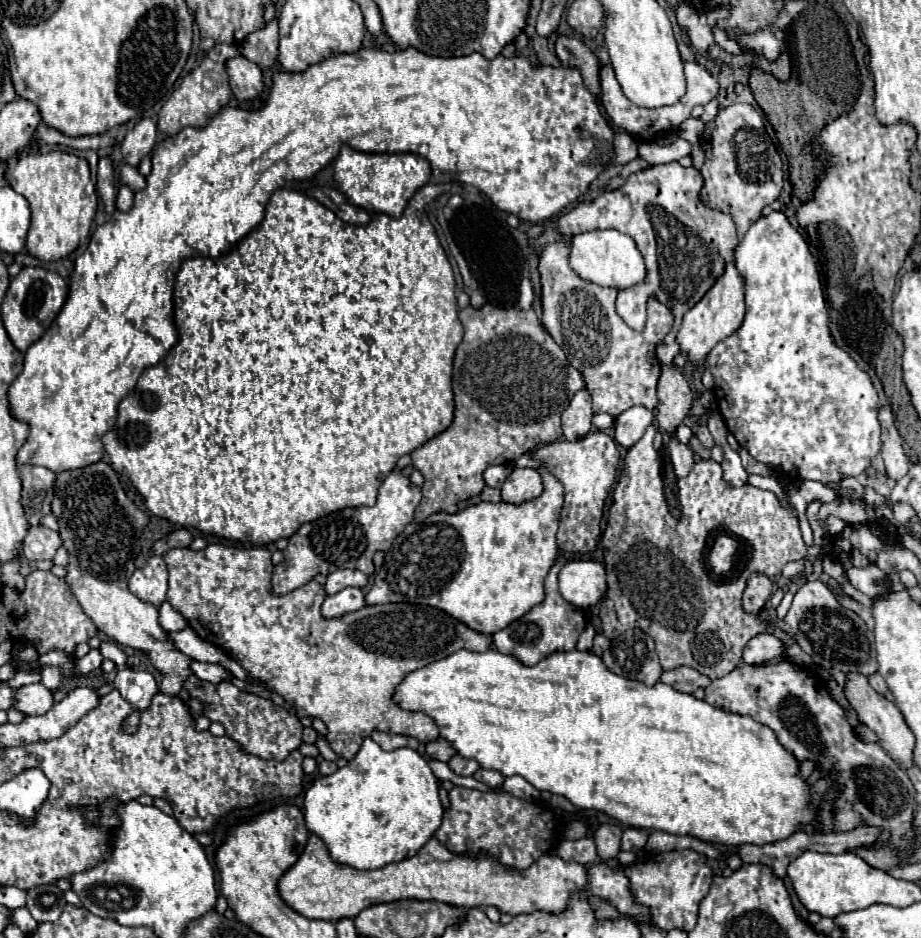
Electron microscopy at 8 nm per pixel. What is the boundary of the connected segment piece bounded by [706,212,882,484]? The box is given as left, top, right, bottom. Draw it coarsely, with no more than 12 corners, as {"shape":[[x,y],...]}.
{"shape":[[784,212],[736,246],[746,318],[714,346],[752,458],[826,484],[880,452],[878,394],[830,336]]}

